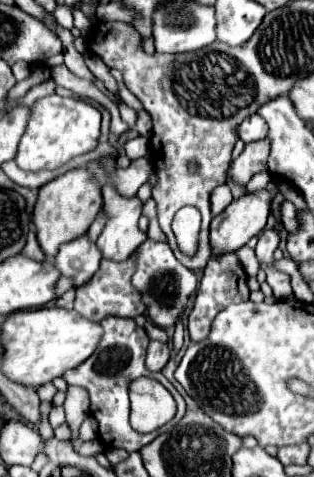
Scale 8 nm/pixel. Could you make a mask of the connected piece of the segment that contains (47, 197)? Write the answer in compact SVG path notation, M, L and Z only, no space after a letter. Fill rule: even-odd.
M75 168L65 172L63 176L47 182L39 188L35 210L33 210L33 224L37 230L37 240L43 254L51 260L55 258L61 244L71 242L83 234L87 234L91 222L95 220L97 212L103 206L103 196L99 186L91 180L91 174L85 168Z

